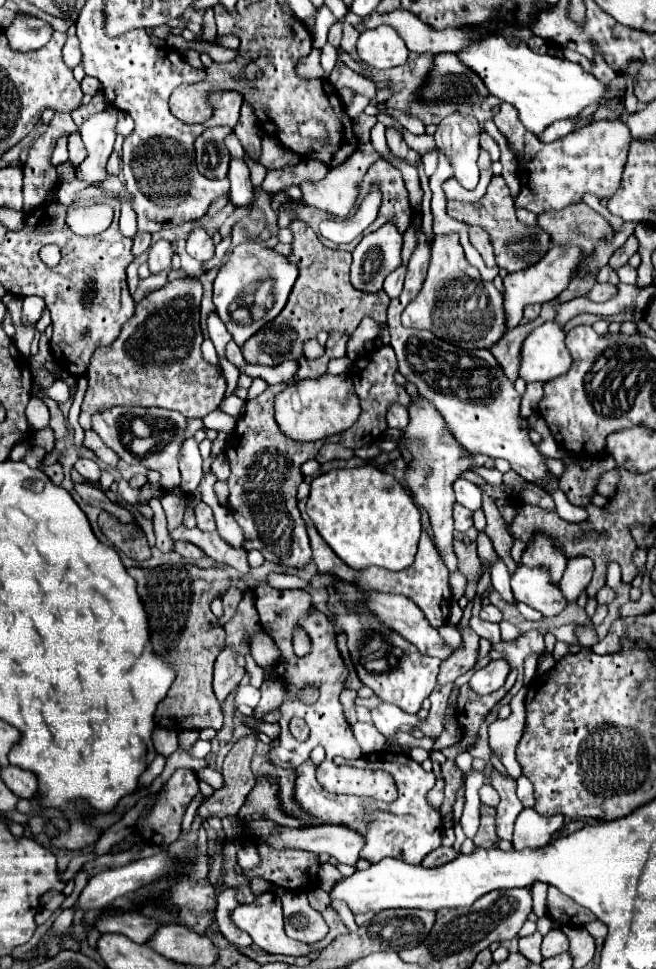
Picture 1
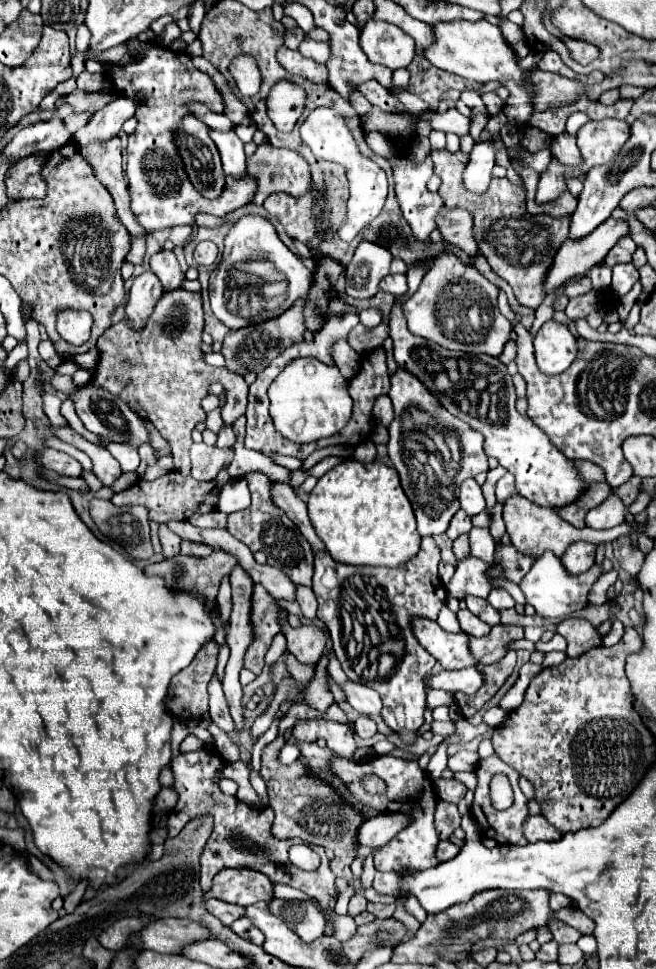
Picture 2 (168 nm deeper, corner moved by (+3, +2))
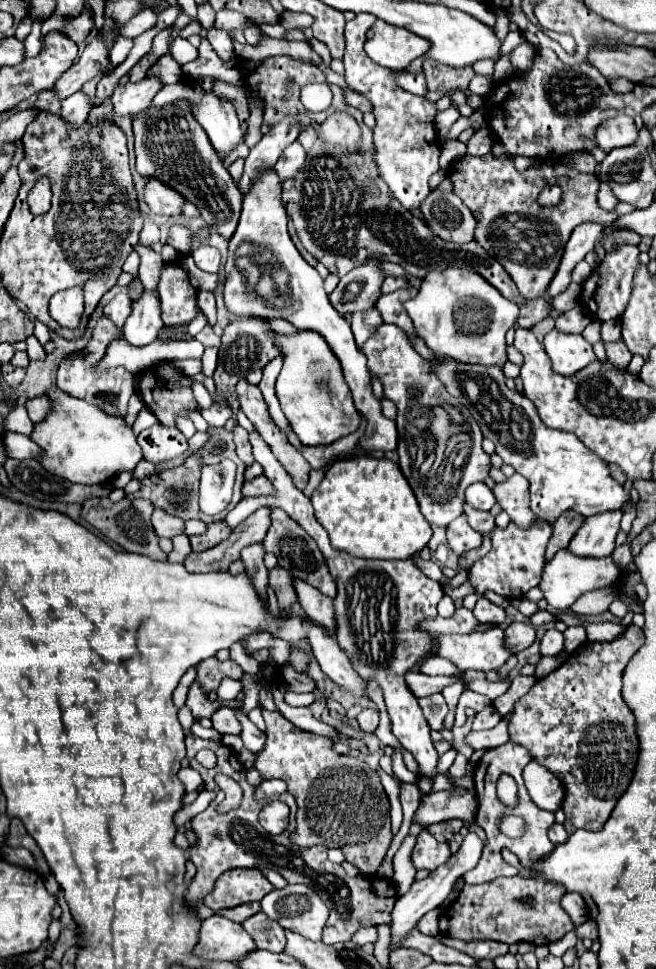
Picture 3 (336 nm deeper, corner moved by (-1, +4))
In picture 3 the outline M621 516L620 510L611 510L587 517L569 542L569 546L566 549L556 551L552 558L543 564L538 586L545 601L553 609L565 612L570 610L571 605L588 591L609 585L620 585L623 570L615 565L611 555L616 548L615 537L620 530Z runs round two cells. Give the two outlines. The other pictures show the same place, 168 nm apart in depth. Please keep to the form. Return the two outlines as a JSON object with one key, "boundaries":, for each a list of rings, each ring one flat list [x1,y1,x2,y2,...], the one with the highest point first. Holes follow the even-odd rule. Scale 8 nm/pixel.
{"boundaries":[[[620,510,595,513,587,517,575,533,567,550,577,557,603,558,613,554,617,533,620,530]],[[559,549,551,559,546,560,540,572,539,589,543,593,545,601,558,611,570,610,571,605,588,591,608,587,619,586,622,581,623,570,619,569,611,556,603,558,585,558,573,555,569,550]]]}

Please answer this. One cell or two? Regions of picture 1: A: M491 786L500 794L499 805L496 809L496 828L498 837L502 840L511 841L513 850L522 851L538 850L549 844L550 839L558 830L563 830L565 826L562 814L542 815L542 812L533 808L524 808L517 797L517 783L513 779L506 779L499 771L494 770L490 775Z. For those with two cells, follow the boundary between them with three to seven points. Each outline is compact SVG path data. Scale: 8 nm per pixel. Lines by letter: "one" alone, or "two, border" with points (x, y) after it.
A: two, border (525, 808), (515, 818), (511, 840)

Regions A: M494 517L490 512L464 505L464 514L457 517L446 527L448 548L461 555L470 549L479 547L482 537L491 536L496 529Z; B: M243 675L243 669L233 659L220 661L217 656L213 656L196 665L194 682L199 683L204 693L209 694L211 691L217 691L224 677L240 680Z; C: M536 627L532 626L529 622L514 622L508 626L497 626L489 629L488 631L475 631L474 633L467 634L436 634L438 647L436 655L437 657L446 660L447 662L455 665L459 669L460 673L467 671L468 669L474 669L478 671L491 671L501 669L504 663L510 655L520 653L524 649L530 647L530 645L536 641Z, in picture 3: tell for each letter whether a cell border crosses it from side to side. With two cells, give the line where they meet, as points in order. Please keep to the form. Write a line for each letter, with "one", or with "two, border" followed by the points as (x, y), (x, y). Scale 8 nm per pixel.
A: two, border (463, 514), (466, 516), (468, 523), (482, 536)
B: one
C: two, border (504, 627), (503, 645), (512, 653)

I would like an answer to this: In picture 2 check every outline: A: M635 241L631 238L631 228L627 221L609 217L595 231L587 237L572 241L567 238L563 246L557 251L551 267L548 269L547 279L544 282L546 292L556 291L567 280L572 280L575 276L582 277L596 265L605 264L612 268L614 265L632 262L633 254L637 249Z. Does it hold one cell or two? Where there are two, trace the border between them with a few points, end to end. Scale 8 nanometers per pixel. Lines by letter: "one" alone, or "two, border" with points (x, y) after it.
A: two, border (630, 236), (623, 236), (606, 253), (602, 260), (603, 262)

